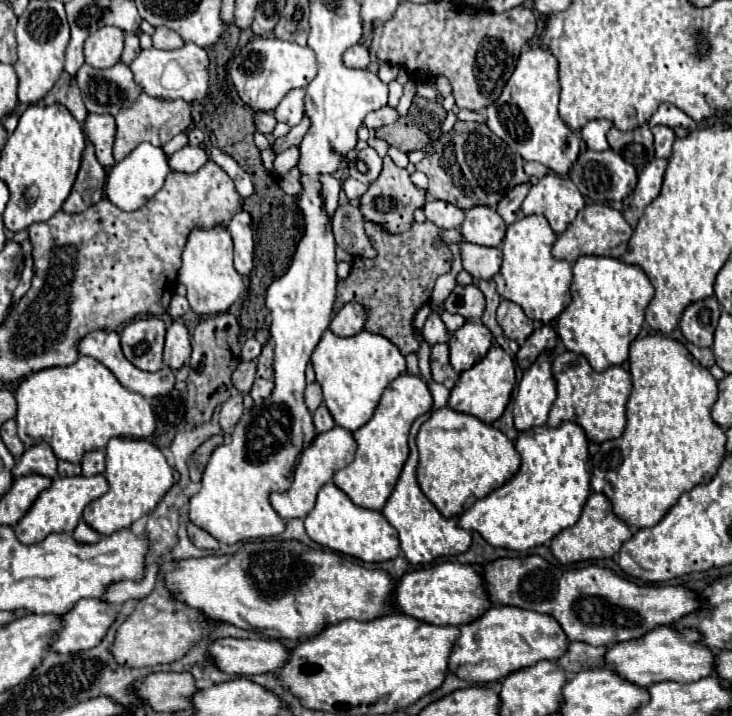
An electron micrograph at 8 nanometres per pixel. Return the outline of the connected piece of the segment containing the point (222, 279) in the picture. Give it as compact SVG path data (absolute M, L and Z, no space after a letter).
M216 224L210 230L192 228L186 248L182 252L182 266L178 272L178 282L186 286L186 298L190 308L200 316L212 316L226 312L244 290L242 276L234 270L233 241L224 224Z

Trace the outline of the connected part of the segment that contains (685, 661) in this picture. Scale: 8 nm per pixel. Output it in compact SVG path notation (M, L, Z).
M658 626L646 632L642 638L634 638L628 642L618 642L608 646L604 654L606 668L612 668L622 680L628 680L638 686L652 686L656 682L674 680L674 682L694 682L714 672L714 654L700 646L698 630L676 632L668 626Z

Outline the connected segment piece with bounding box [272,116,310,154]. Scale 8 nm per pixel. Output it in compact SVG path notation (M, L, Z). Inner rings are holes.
M304 116L304 120L302 120L298 126L294 126L286 136L276 138L272 150L278 154L278 152L282 152L282 150L286 150L286 148L290 148L290 146L298 146L300 140L304 138L304 134L308 132L308 128L310 128L310 120Z

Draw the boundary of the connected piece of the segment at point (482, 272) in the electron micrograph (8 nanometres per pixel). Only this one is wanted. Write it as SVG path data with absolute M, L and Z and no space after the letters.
M466 240L460 246L462 246L462 266L474 278L490 280L500 270L500 264L502 264L500 248L478 246Z

